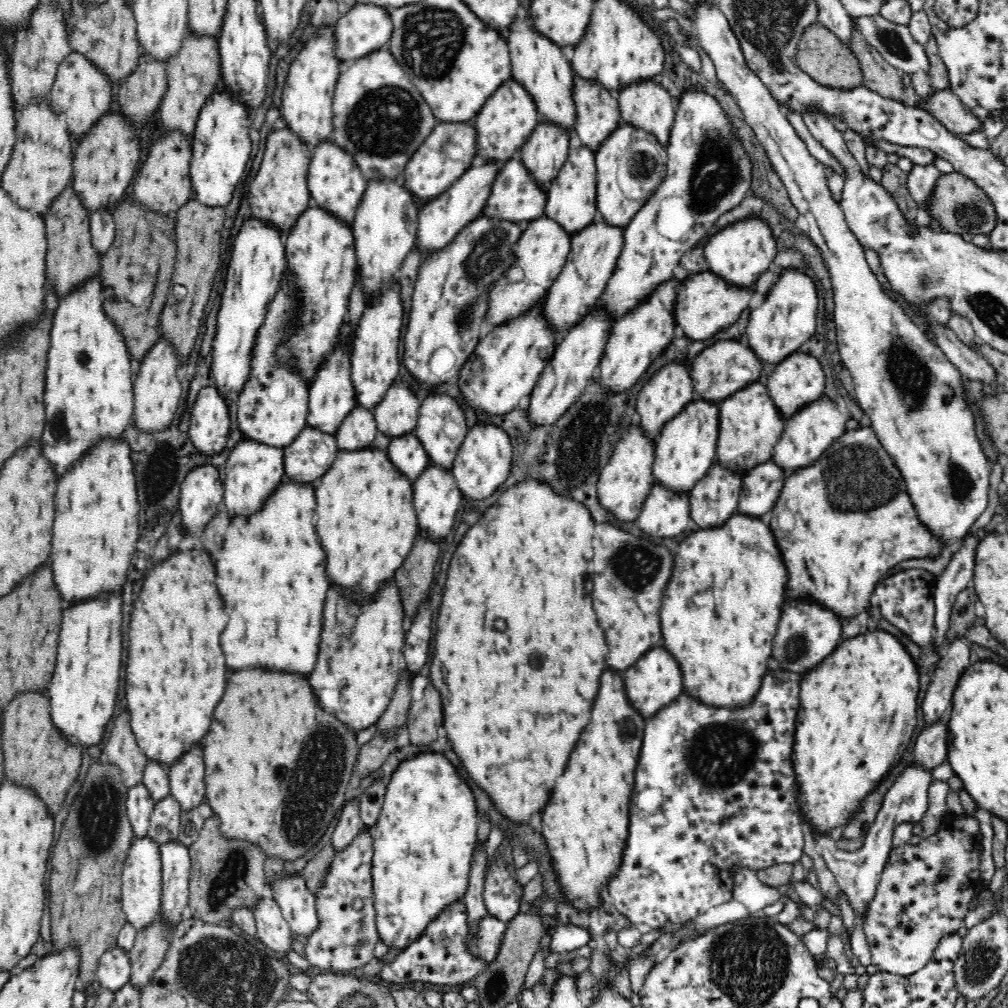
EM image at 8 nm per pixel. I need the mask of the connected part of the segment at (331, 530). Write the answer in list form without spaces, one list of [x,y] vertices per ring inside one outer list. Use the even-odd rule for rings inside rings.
[[[375,448],[351,453],[338,453],[331,470],[314,488],[316,499],[315,530],[324,554],[326,554],[326,578],[332,586],[342,586],[342,594],[350,604],[360,610],[375,605],[384,586],[398,576],[398,568],[415,546],[418,534],[416,513],[413,509],[412,482],[393,469],[384,454]]]

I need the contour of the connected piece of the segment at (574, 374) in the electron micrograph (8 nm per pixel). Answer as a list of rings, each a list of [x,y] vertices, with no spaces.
[[[599,304],[598,308],[582,324],[572,330],[564,338],[564,342],[556,346],[555,354],[547,363],[531,396],[525,403],[526,424],[532,426],[531,432],[536,432],[534,430],[536,426],[544,428],[544,426],[552,426],[552,424],[563,420],[568,414],[568,410],[578,403],[578,398],[582,398],[584,392],[588,390],[587,386],[596,376],[604,355],[611,325],[605,324]]]

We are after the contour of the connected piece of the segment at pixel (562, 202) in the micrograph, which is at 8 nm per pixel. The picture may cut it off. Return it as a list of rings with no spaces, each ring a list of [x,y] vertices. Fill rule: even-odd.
[[[578,143],[569,149],[569,155],[563,169],[560,170],[555,180],[544,190],[545,204],[543,216],[556,222],[562,232],[572,238],[575,234],[582,233],[592,223],[598,220],[595,205],[597,185],[597,168],[595,154],[580,146]]]

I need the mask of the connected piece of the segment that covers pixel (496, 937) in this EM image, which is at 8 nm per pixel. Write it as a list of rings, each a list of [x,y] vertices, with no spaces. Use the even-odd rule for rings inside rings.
[[[486,917],[481,922],[478,948],[472,948],[471,945],[472,953],[477,953],[484,960],[495,961],[500,958],[500,954],[504,950],[506,934],[507,923],[501,923],[494,919],[494,917]]]

